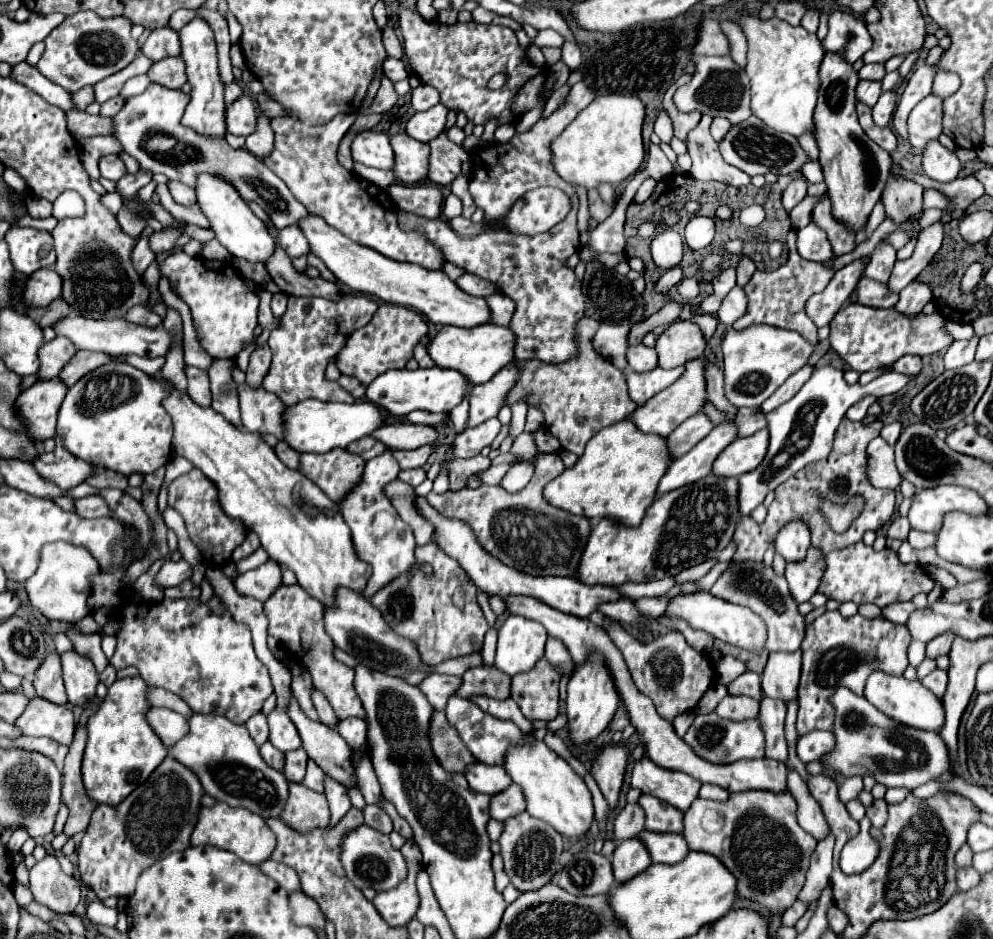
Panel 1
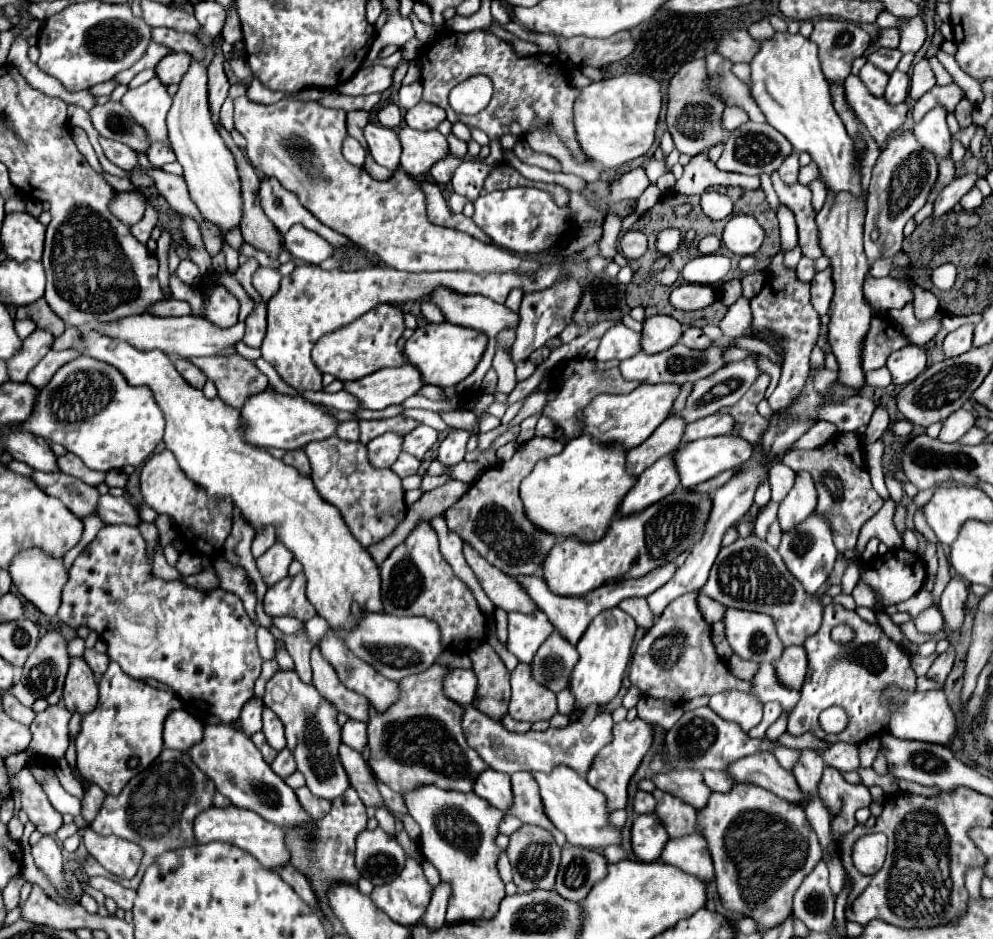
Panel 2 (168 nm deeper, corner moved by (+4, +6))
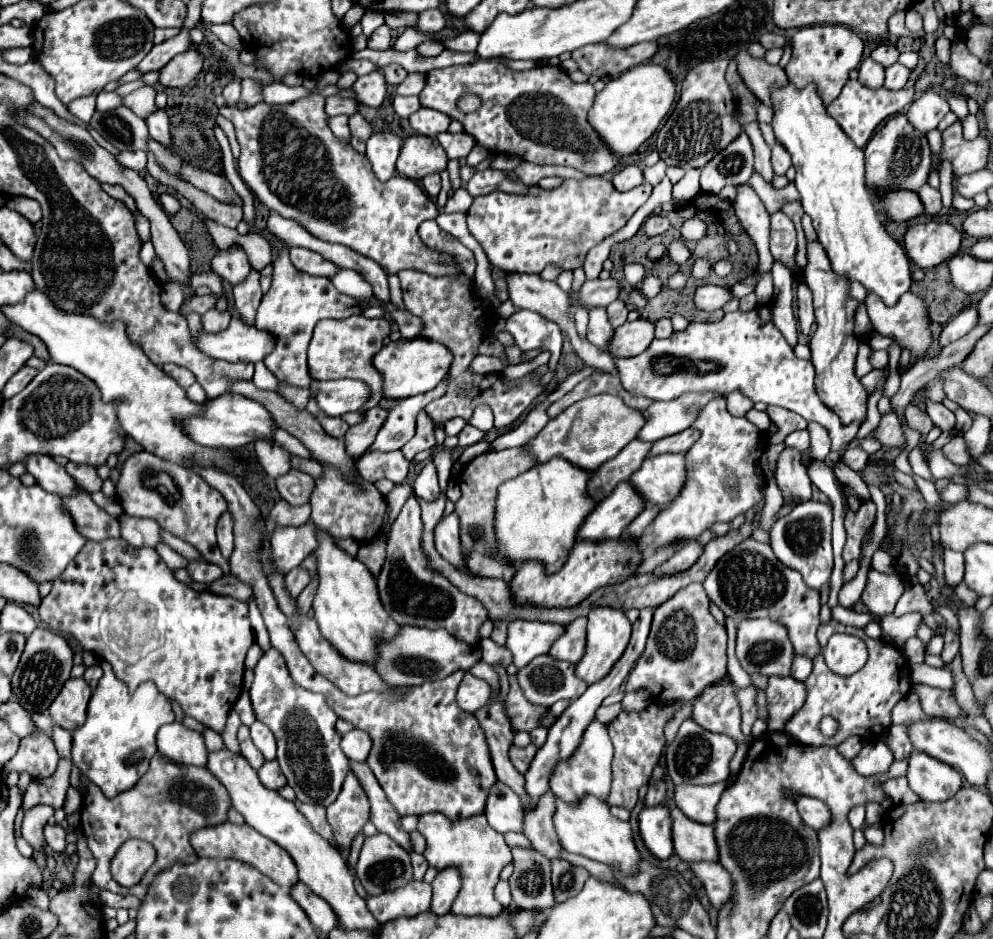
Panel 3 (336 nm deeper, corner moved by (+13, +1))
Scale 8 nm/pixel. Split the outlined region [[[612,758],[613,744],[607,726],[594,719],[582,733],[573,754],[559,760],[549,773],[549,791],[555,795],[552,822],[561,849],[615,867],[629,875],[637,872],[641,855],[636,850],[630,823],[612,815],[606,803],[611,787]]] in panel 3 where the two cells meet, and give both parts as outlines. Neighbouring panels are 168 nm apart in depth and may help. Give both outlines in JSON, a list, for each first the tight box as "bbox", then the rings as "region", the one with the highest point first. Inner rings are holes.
[{"bbox":[549,719,613,803],"region":[[[594,719],[582,733],[573,754],[553,765],[552,773],[549,773],[549,791],[552,791],[555,797],[571,803],[575,803],[583,794],[593,794],[599,800],[606,802],[611,787],[612,758],[613,744],[607,726]]]},{"bbox":[552,794,641,875],"region":[[[583,794],[575,803],[555,797],[552,822],[561,849],[608,867],[615,867],[625,875],[637,872],[637,863],[641,861],[641,855],[636,850],[632,827],[628,821],[624,822],[612,815],[605,801],[599,800],[593,794]]]}]

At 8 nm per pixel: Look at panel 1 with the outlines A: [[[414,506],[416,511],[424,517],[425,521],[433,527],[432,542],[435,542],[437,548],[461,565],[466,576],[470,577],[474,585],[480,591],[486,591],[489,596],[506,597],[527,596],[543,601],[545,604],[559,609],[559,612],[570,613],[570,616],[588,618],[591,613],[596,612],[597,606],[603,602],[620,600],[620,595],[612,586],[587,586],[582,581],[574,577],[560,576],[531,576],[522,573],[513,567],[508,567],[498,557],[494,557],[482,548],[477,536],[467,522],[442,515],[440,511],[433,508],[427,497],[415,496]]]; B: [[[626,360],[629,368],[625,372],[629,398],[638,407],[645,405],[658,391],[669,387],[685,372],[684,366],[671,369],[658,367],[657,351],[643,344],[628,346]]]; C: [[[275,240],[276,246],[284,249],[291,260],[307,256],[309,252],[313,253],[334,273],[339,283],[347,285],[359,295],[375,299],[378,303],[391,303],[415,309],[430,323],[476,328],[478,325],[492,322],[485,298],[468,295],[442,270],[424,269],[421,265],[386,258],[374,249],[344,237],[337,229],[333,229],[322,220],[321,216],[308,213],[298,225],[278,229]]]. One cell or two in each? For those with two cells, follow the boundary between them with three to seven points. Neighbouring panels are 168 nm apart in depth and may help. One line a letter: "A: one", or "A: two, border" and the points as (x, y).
A: one
B: two, border (657, 366), (646, 372), (629, 371)
C: two, border (298, 225), (308, 243), (310, 251)

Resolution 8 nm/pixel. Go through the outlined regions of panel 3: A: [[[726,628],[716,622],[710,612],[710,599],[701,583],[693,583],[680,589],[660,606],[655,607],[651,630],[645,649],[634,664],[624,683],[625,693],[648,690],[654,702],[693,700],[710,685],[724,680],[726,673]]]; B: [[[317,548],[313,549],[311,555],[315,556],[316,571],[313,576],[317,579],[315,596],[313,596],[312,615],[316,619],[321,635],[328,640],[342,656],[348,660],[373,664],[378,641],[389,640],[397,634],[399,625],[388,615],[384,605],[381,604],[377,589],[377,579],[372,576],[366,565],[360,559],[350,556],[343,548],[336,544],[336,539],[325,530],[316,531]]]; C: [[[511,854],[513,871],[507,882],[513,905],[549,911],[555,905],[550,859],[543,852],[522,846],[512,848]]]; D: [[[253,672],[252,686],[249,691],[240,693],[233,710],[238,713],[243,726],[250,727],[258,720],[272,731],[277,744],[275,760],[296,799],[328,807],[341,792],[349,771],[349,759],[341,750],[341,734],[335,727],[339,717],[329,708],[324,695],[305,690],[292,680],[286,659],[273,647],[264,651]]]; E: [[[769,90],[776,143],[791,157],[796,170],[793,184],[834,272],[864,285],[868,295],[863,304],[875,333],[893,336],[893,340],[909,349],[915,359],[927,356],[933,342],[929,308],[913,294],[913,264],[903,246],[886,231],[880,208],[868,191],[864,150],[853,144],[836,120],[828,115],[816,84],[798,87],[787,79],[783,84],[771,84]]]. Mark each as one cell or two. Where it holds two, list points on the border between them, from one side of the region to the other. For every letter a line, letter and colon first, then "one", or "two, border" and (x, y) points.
A: one
B: one
C: one
D: two, border (249, 691), (248, 699), (256, 719)
E: two, border (911, 290), (905, 291), (891, 305), (888, 305), (873, 291), (868, 291)

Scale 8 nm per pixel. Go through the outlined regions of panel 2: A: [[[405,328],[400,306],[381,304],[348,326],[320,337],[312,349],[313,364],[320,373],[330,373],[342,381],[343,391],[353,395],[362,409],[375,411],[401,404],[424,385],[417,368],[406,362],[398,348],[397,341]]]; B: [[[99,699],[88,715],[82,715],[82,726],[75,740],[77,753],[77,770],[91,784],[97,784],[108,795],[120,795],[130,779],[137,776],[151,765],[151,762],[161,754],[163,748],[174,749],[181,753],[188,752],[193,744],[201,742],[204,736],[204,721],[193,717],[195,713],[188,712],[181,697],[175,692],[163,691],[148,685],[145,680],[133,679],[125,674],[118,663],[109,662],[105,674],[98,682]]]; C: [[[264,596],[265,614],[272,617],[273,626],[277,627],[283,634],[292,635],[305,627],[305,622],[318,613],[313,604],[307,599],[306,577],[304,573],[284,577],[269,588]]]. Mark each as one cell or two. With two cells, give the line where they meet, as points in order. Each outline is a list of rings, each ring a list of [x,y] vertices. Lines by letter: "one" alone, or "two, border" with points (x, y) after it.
A: two, border (405, 361), (399, 366), (380, 368), (360, 378), (342, 381)
B: two, border (184, 708), (173, 710), (164, 720), (162, 728), (164, 747)
C: two, border (272, 618), (274, 616), (288, 615), (304, 622)

